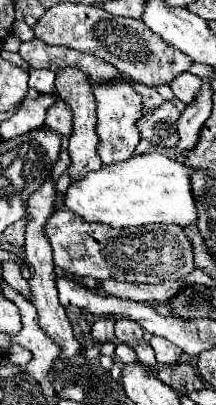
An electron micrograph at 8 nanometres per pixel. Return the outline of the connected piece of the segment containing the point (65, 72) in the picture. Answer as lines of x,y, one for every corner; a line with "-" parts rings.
64,67
56,73
56,93
58,97
68,103
72,107
74,113
74,133
70,137
70,145
68,145
68,153
70,153
70,169
68,175
70,179
82,179
84,173
96,171
98,167
102,167
102,161
96,153
96,145
98,145
98,133
96,133
96,99
92,93
92,83
88,79
86,73
82,73
78,67

